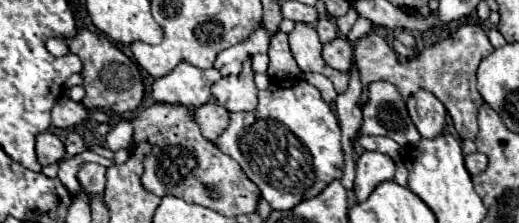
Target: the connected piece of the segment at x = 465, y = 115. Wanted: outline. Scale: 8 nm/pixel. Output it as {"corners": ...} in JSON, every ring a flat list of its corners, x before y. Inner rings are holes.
{"corners":[[464,24,450,38,442,40,440,44,434,44,432,48,428,48,428,50,420,52,418,56,404,60,404,62,400,62,396,52,376,32,368,32,360,40,356,40,354,50,356,50,356,66,360,70,360,78,364,84,364,94,362,94,364,102,368,98,366,88,376,80,386,80,386,82,392,82,394,86,398,86,404,100,408,96,416,94,420,88,424,88,424,90,432,92,444,104,444,108,452,116,456,132,460,134,462,140,476,138,476,134,478,134,476,116,478,116,478,110,482,104,482,96,476,90,476,70,478,70,480,60,484,60,486,56,490,56,494,52,482,26]]}

